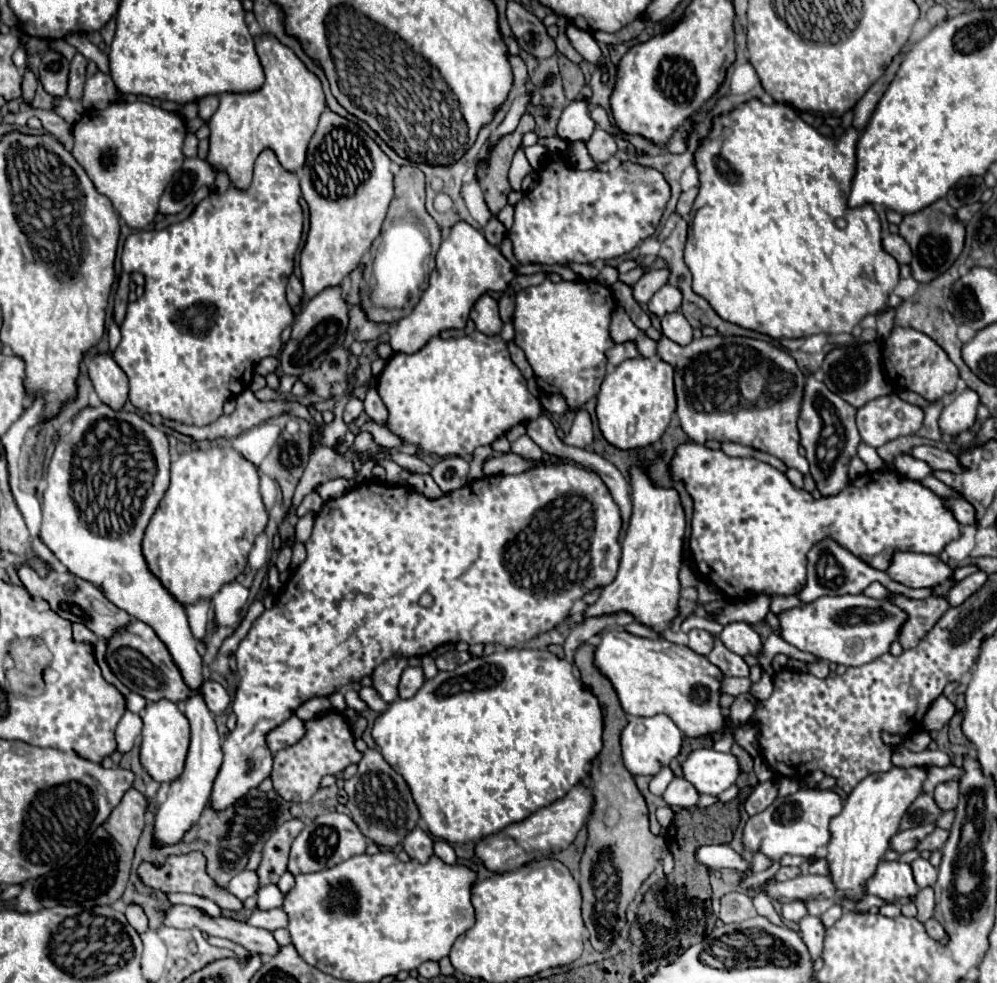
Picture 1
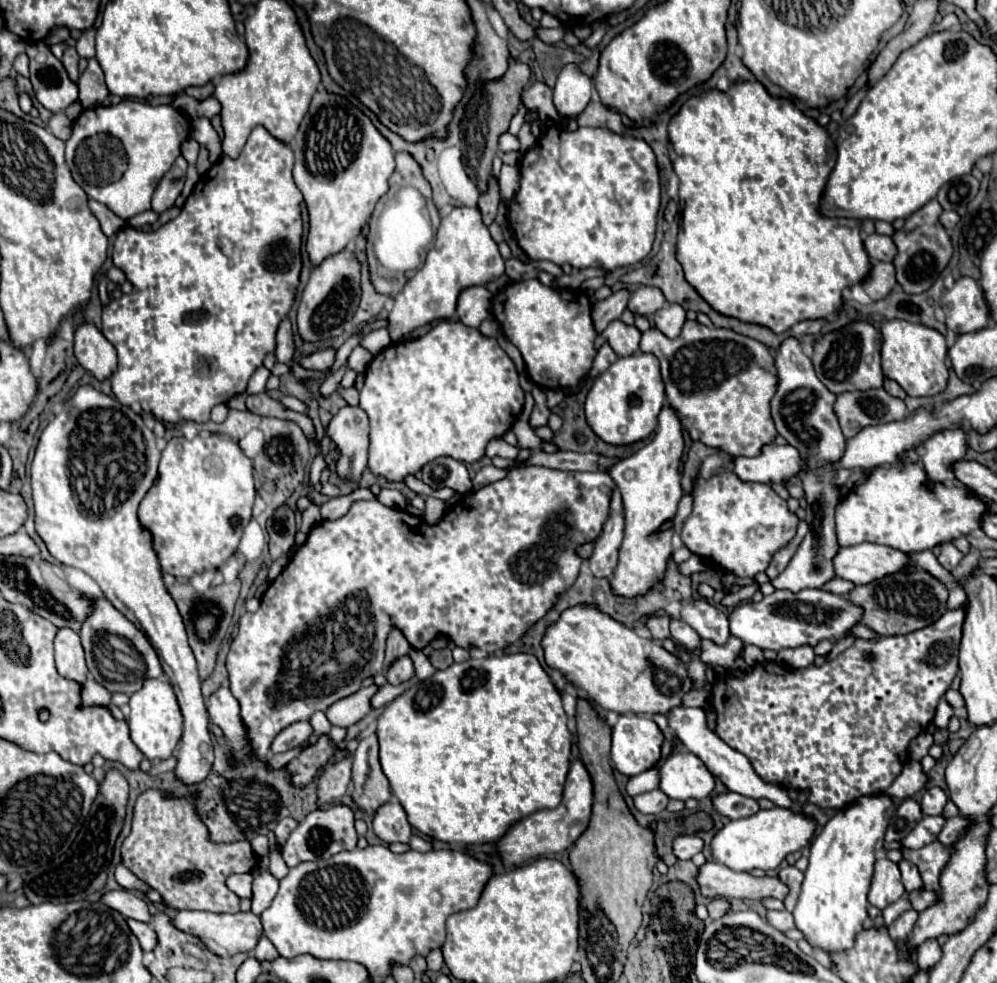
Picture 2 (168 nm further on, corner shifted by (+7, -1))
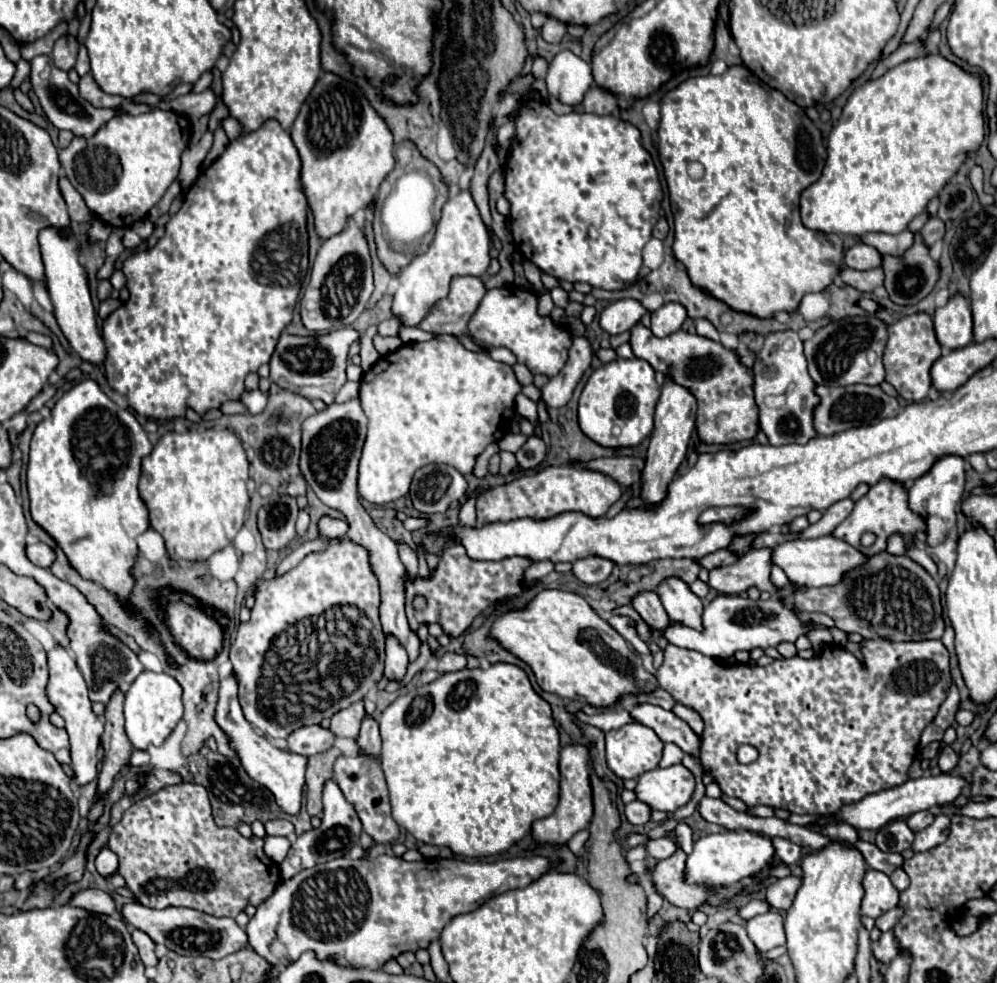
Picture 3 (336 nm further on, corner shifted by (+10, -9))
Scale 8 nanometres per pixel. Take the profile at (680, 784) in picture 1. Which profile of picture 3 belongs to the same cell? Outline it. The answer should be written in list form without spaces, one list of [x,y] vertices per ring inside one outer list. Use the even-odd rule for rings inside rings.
[[[633,801],[633,803],[625,805],[625,815],[627,815],[629,823],[645,825],[651,821],[651,807],[645,807],[645,803],[641,803],[641,801]]]

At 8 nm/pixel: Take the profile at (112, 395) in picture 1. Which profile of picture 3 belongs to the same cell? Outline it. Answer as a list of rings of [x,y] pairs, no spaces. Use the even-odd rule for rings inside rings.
[[[47,227],[39,233],[39,245],[43,253],[43,263],[45,263],[47,293],[55,305],[55,319],[65,339],[69,341],[73,353],[79,355],[83,361],[89,361],[93,365],[103,365],[103,361],[107,359],[107,351],[105,351],[105,341],[97,329],[95,309],[91,303],[89,287],[87,287],[87,277],[79,263],[79,241],[67,239],[57,229]]]

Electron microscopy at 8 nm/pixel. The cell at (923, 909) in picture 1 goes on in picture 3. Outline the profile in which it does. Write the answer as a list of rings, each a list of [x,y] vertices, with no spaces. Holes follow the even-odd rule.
[[[893,931],[881,933],[879,941],[873,943],[873,955],[881,963],[889,963],[897,955],[897,939],[893,939]]]

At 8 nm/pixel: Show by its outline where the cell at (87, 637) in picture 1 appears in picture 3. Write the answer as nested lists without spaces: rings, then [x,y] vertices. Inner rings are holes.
[[[55,645],[49,653],[49,683],[47,683],[47,695],[49,701],[55,705],[55,711],[65,719],[65,729],[69,733],[69,741],[71,741],[71,767],[75,769],[75,777],[71,779],[77,785],[85,785],[93,779],[97,779],[97,749],[99,749],[99,741],[101,741],[101,731],[105,729],[105,721],[101,717],[97,717],[93,713],[93,703],[87,695],[87,685],[85,679],[75,663],[75,659],[67,653],[67,649],[63,645]]]

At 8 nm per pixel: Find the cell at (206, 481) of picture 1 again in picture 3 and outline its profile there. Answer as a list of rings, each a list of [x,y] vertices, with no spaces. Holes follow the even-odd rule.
[[[207,429],[207,431],[187,431],[183,435],[179,435],[179,433],[165,433],[159,439],[159,443],[153,447],[153,453],[147,459],[143,459],[143,475],[141,475],[141,483],[139,483],[139,495],[141,495],[143,503],[149,509],[149,525],[151,525],[151,529],[155,529],[165,539],[165,547],[167,547],[167,553],[169,553],[171,563],[179,563],[181,559],[185,559],[185,561],[205,559],[207,561],[215,551],[225,549],[235,539],[235,535],[243,527],[245,509],[249,507],[247,481],[249,481],[249,461],[245,457],[245,451],[241,447],[239,437],[233,431],[229,431],[229,429],[223,429],[223,431],[213,431],[213,429]]]

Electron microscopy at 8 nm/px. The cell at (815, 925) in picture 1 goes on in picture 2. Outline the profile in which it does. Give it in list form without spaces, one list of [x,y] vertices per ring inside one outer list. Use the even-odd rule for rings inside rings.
[[[786,909],[784,911],[768,911],[766,919],[774,929],[792,929],[794,927],[794,923],[790,921],[792,917],[790,917],[790,913]]]

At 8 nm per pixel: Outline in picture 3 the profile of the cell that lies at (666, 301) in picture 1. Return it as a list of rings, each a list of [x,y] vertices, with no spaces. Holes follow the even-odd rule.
[[[621,299],[611,303],[599,317],[601,327],[609,333],[623,333],[639,323],[639,319],[647,313],[647,309],[637,299]]]

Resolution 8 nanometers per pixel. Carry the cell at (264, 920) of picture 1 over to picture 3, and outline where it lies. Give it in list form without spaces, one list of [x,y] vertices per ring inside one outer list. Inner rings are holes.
[[[129,903],[121,911],[127,923],[145,931],[155,943],[163,943],[167,949],[179,955],[189,955],[189,957],[203,955],[209,959],[223,959],[231,953],[237,953],[241,947],[247,947],[245,931],[233,919],[227,917],[217,919],[201,911],[177,909],[177,907],[167,907],[159,911],[159,909],[149,909],[141,903]]]

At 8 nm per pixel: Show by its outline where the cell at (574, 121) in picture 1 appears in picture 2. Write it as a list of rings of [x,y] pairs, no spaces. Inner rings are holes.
[[[564,65],[554,85],[554,105],[558,113],[574,119],[590,103],[592,87],[592,79],[578,65]]]

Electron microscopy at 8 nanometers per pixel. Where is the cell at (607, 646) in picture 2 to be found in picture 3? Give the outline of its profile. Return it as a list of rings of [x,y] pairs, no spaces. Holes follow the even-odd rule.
[[[557,589],[541,591],[525,609],[499,617],[493,623],[491,637],[533,669],[543,691],[563,699],[609,709],[625,695],[659,689],[655,673],[643,667],[641,655],[575,593]]]

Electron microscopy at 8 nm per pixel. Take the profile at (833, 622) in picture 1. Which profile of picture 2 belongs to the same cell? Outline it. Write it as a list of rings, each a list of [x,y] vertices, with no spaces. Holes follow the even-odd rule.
[[[776,589],[762,601],[740,603],[728,615],[730,635],[742,639],[744,643],[756,645],[760,649],[786,649],[800,645],[816,645],[820,639],[840,639],[850,635],[850,627],[860,623],[860,607],[848,603],[842,595],[834,595],[822,589],[802,589],[798,593]]]

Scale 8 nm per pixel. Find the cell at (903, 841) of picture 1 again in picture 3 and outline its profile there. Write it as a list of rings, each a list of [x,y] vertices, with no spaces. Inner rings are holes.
[[[937,815],[935,821],[927,829],[915,833],[915,841],[913,841],[911,849],[913,849],[913,853],[929,851],[929,849],[941,845],[947,837],[949,837],[949,817]]]

